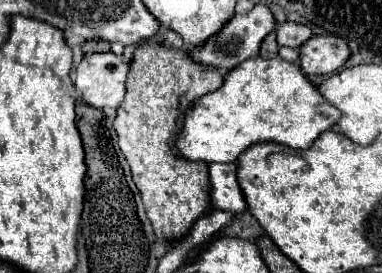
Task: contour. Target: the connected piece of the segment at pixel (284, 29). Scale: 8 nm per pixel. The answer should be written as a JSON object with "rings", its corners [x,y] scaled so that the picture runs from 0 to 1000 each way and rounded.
{"rings":[[[733,84],[723,99],[723,136],[728,136],[728,165],[749,165],[764,179],[780,179],[801,143],[817,136],[817,106],[791,92],[791,84]]]}

